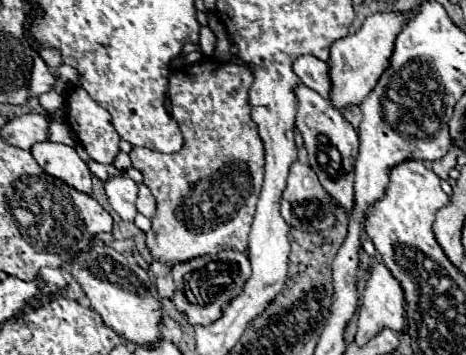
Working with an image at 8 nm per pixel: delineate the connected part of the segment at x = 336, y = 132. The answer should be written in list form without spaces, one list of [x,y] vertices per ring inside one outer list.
[[[298,85],[294,89],[298,99],[298,113],[296,113],[296,127],[300,129],[304,137],[304,145],[308,151],[310,167],[318,175],[324,189],[330,193],[332,199],[336,199],[346,211],[352,211],[354,205],[354,161],[358,155],[358,135],[354,127],[342,117],[338,109],[332,107],[332,103],[324,97],[320,97],[316,91]]]

